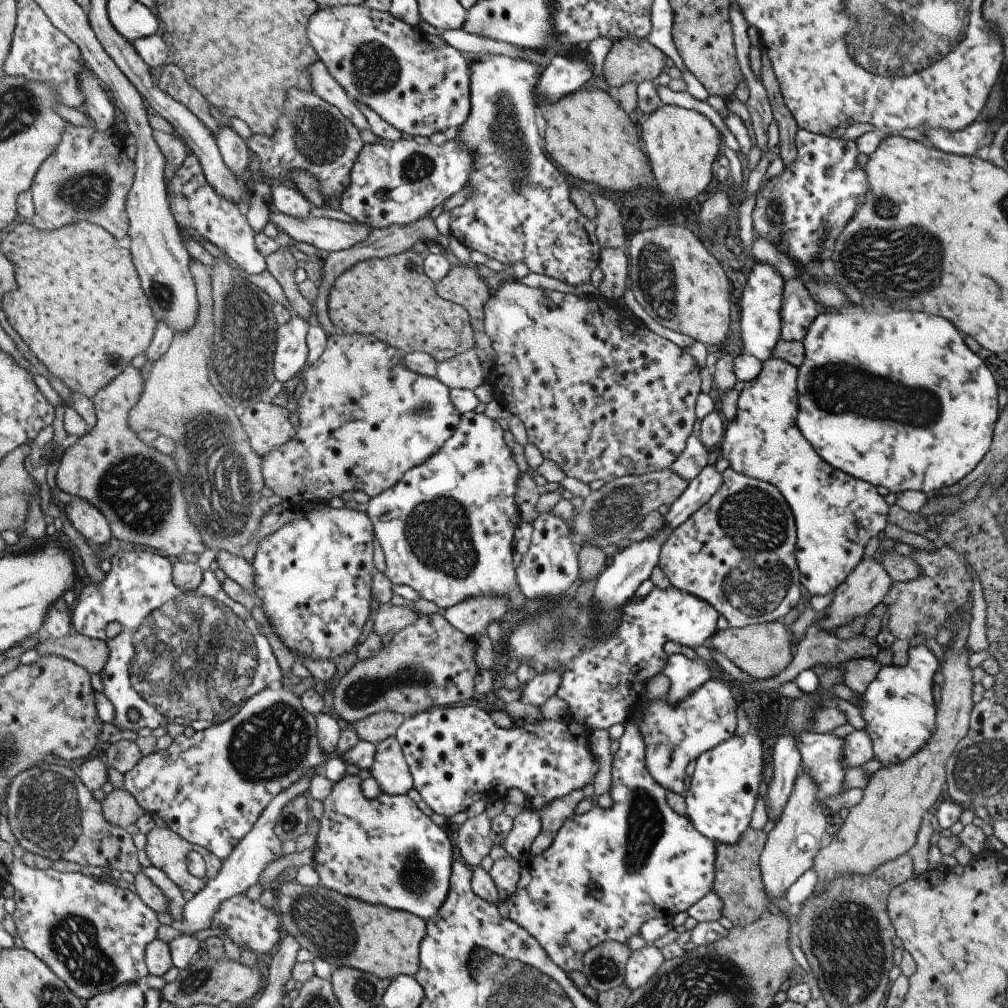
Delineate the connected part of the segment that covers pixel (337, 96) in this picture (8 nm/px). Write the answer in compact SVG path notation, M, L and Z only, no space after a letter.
M323 61L314 62L308 70L311 75L313 92L340 108L341 112L344 112L345 116L348 116L349 120L352 120L353 124L356 124L360 130L370 128L369 121L357 102L349 96L343 85L333 78Z

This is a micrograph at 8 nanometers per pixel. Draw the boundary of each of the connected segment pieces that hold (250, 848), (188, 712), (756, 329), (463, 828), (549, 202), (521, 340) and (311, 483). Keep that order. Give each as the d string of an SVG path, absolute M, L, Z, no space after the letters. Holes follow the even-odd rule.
M310 776L303 777L298 780L293 786L289 787L286 791L280 792L272 803L269 804L267 810L261 815L261 818L256 822L252 831L240 842L240 846L233 851L227 859L224 859L224 864L221 867L220 873L208 882L208 886L203 891L197 893L191 900L187 902L184 908L184 924L180 930L184 935L173 939L170 942L170 949L172 952L172 963L179 970L186 969L191 962L193 956L199 952L199 947L203 947L203 943L195 940L193 934L199 930L210 928L213 924L213 915L217 909L228 898L237 896L238 894L245 893L253 884L259 882L259 876L265 872L265 868L279 860L284 855L282 849L282 840L276 835L275 827L277 826L279 817L283 809L297 797L305 795L310 790L313 778Z
M119 550L110 559L110 562L106 564L105 568L106 576L104 581L101 584L91 582L80 591L81 593L71 609L71 615L73 630L75 632L104 640L110 646L109 662L100 675L104 685L103 692L115 708L113 723L115 723L118 728L136 732L136 730L143 727L153 729L176 723L183 726L190 726L195 732L204 731L213 725L227 722L225 718L231 718L233 714L237 714L239 708L241 708L241 704L247 702L253 694L257 694L257 692L260 693L273 686L273 684L278 684L279 680L283 678L281 668L279 668L279 664L277 664L277 658L275 658L275 654L273 654L273 650L271 650L271 646L269 646L269 640L261 634L259 624L257 624L257 620L253 618L251 610L239 601L233 600L233 598L225 592L223 588L223 576L216 568L204 571L204 579L201 586L193 592L185 592L174 583L171 560L156 551L135 550L125 552ZM115 620L121 624L121 632L116 637L109 638L107 632L105 632L105 628L107 628L107 624L111 624L111 622L115 622Z
M756 261L750 264L746 283L739 300L740 338L743 352L753 355L759 360L770 357L771 349L780 337L780 306L784 282L769 263Z
M485 812L467 818L456 830L456 845L465 864L479 867L491 848L490 820Z
M489 55L485 61L479 61L473 57L472 62L472 76L471 76L471 101L472 108L468 112L467 120L457 127L456 142L460 147L472 157L472 169L469 171L466 186L468 186L468 199L463 204L452 209L450 212L450 232L461 243L467 247L469 251L477 250L481 254L485 254L487 258L493 258L497 262L501 262L507 268L513 262L523 262L530 272L545 274L551 278L557 278L565 284L571 286L583 284L590 280L591 271L598 266L598 254L600 248L596 244L593 234L595 233L594 222L585 218L577 207L571 202L569 198L570 186L565 182L565 176L553 165L553 162L547 160L547 156L543 154L544 140L539 136L537 127L535 127L535 110L536 106L536 82L540 72L541 66L533 61L528 61L523 57L508 57L501 55Z
M509 279L501 282L493 291L492 298L484 307L484 331L492 339L496 353L491 376L485 380L492 388L492 396L523 423L527 443L531 443L544 459L555 462L566 474L584 483L592 480L607 482L623 475L641 475L661 469L669 469L671 463L683 450L695 422L694 404L700 393L699 367L692 356L673 344L670 340L651 332L625 308L615 304L615 300L603 296L576 297L559 291L533 288L523 285L519 280Z
M342 333L329 336L323 356L318 358L315 364L307 366L303 382L305 390L297 401L299 425L295 438L283 444L282 447L268 452L262 458L264 483L273 490L275 495L281 498L280 504L284 510L293 509L307 512L309 509L315 508L317 504L327 504L331 498L343 496L343 492L353 492L353 490L363 491L371 498L383 495L385 491L395 487L412 468L427 462L429 458L436 455L444 447L444 444L452 438L459 426L460 414L453 406L450 388L438 378L413 372L413 369L406 365L405 354L401 350L373 335Z

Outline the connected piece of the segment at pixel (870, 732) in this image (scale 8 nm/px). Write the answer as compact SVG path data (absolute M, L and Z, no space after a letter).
M919 644L907 648L907 664L903 667L892 664L881 667L861 695L863 706L860 706L860 713L865 723L864 731L871 741L873 757L882 767L907 760L921 750L933 734L935 707L931 691L933 674L938 669L938 661L926 646Z

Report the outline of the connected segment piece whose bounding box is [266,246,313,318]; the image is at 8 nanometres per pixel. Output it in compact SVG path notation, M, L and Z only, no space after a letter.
M281 247L266 257L268 272L281 284L286 299L297 315L307 318L313 310L312 302L308 301L295 280L297 272L297 258L288 247Z

